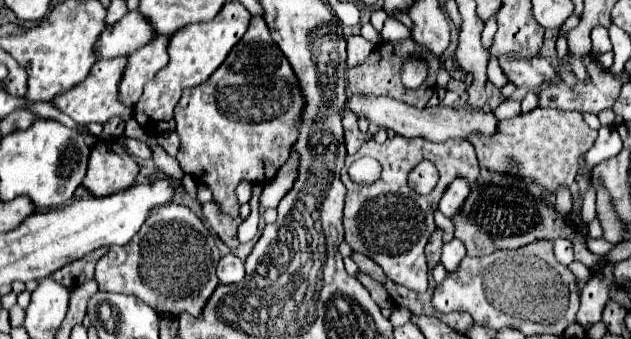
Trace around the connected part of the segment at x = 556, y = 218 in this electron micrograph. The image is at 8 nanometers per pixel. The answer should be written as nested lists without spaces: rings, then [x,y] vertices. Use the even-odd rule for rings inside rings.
[[[496,173],[490,181],[484,181],[484,185],[476,185],[476,189],[468,195],[460,211],[452,217],[452,221],[456,223],[456,237],[462,239],[470,257],[490,255],[498,249],[520,249],[522,245],[528,245],[534,241],[542,241],[542,239],[554,241],[562,237],[562,239],[572,241],[574,257],[582,261],[586,267],[592,269],[598,261],[602,261],[602,257],[586,249],[580,233],[572,231],[572,227],[568,225],[566,215],[560,215],[552,203],[534,199],[524,189],[522,179],[514,175],[510,177],[508,173],[506,175]],[[496,197],[498,197],[498,203],[496,203]]]

